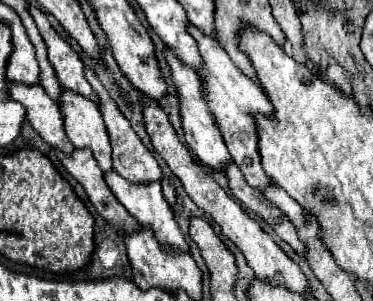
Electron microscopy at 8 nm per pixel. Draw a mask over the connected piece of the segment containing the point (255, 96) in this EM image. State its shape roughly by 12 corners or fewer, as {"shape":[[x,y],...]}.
{"shape":[[190,28],[204,94],[252,188],[274,186],[260,162],[258,116],[270,100],[214,40]]}

